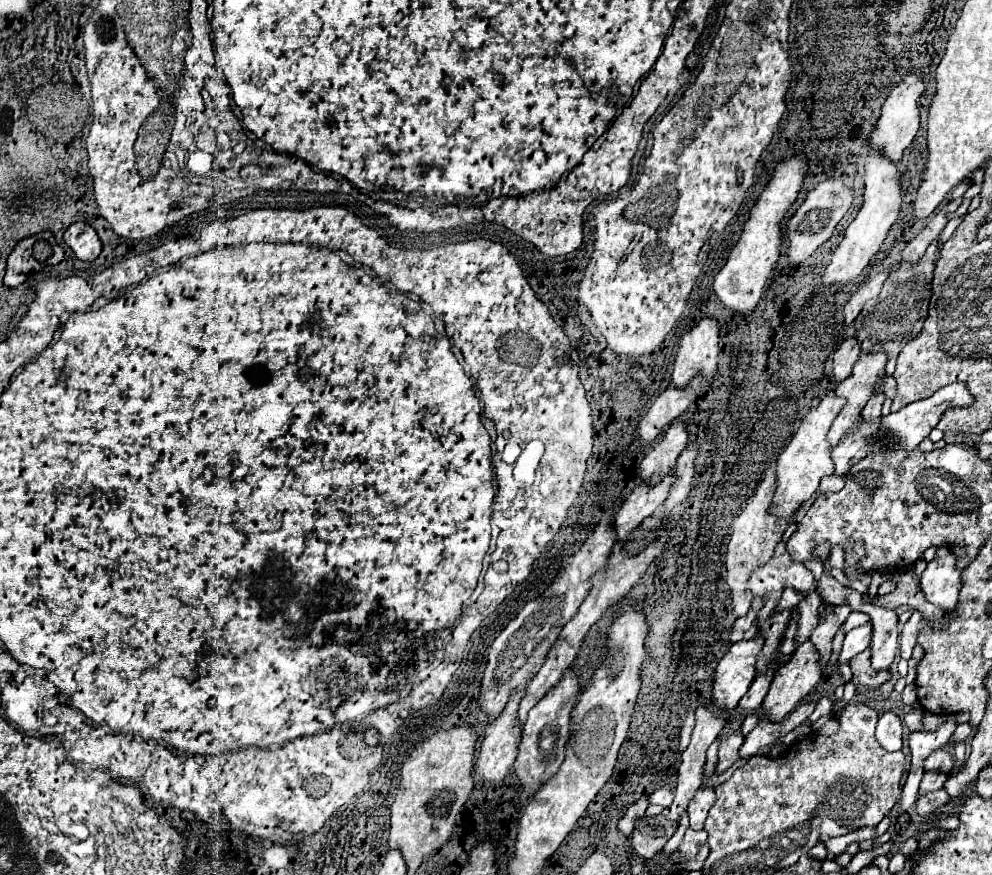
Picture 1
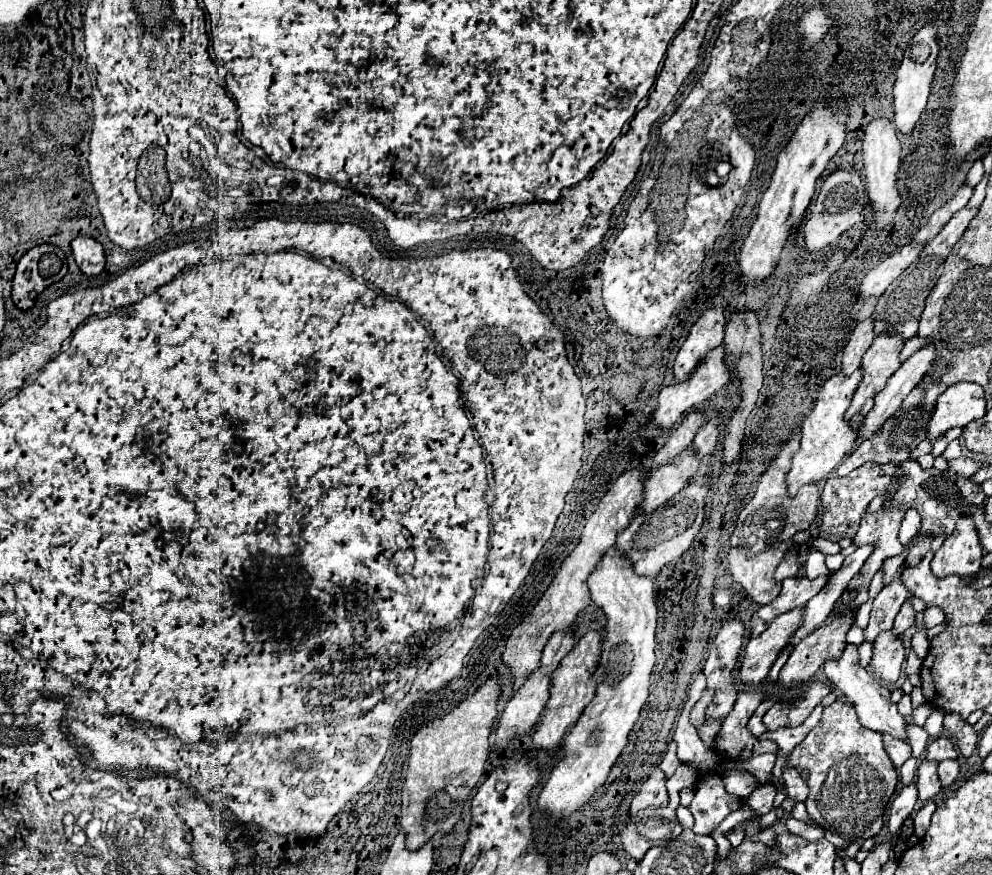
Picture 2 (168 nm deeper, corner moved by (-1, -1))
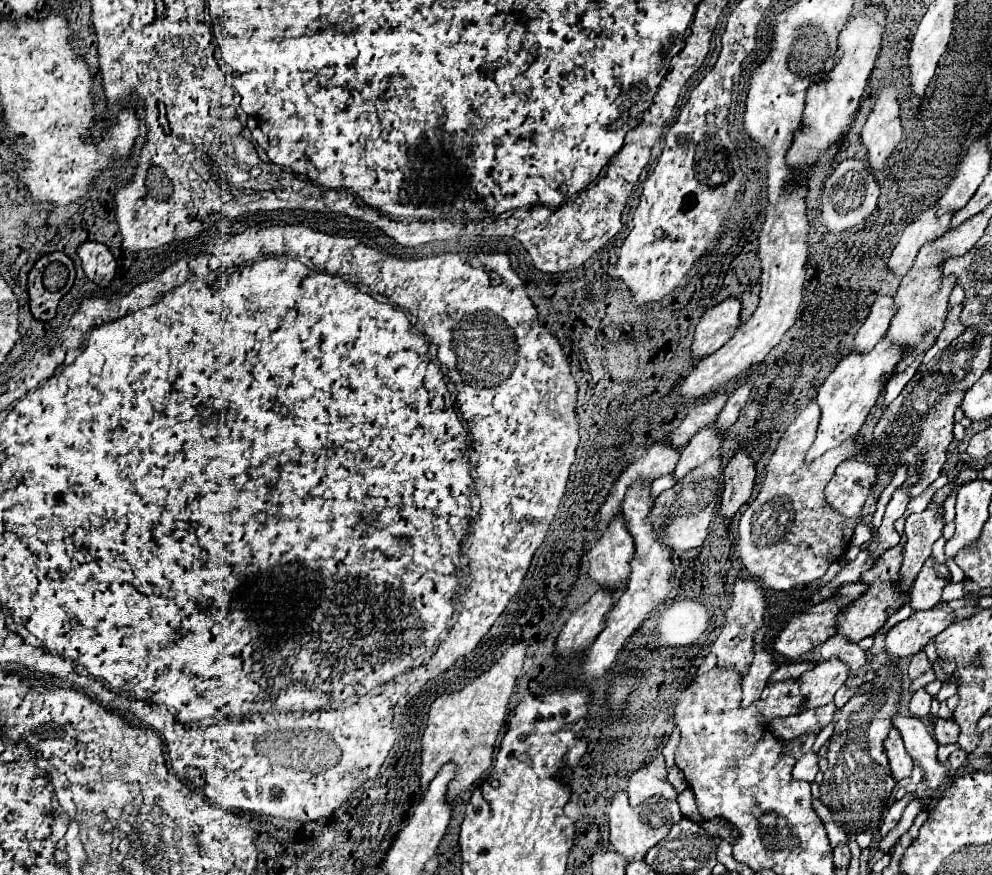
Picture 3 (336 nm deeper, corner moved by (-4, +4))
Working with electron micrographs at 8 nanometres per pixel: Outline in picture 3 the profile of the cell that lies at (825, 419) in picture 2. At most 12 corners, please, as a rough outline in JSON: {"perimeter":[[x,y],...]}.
{"perimeter":[[882,338],[850,352],[818,390],[820,428],[806,460],[864,424],[908,354]]}

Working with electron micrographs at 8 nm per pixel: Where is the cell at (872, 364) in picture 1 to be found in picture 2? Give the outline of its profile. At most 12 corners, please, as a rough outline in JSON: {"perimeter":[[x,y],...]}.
{"perimeter":[[879,335],[861,359],[859,383],[845,419],[875,397],[899,369],[903,339]]}

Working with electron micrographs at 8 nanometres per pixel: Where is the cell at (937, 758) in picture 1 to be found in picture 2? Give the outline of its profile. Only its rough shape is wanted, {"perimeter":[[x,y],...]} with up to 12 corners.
{"perimeter":[[947,735],[931,739],[927,761],[957,759],[957,749]]}

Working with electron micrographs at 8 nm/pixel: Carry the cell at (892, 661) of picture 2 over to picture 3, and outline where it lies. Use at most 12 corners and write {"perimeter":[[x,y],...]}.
{"perimeter":[[944,608],[916,612],[886,636],[896,658],[914,656],[956,620]]}

